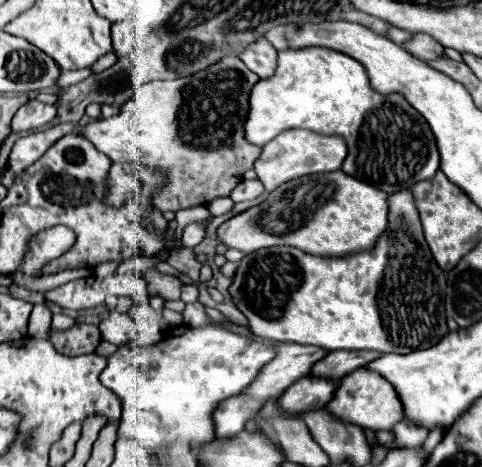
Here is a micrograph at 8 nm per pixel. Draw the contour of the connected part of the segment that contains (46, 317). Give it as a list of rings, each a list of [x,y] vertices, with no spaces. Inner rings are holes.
[[[45,302],[35,304],[31,318],[29,318],[29,336],[33,338],[47,338],[47,330],[51,324],[51,310]]]

